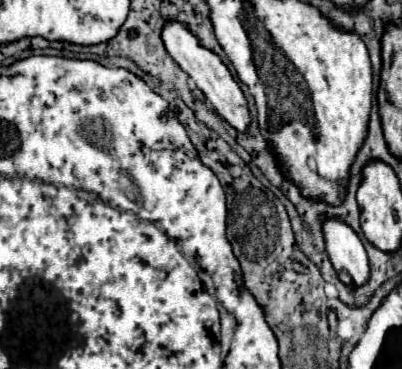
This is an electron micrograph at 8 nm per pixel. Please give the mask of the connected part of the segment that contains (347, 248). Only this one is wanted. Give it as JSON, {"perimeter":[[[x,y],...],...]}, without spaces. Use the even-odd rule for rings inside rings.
{"perimeter":[[[325,215],[321,221],[327,255],[343,283],[361,285],[369,277],[367,253],[357,233],[339,217]]]}

